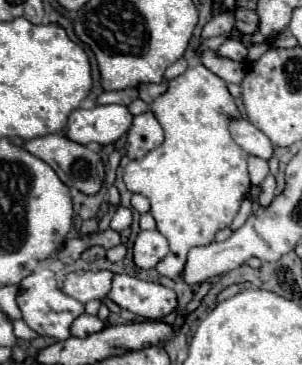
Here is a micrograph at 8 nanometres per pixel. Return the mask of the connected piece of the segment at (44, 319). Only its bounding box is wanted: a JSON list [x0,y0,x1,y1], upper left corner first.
[17,270,85,340]

